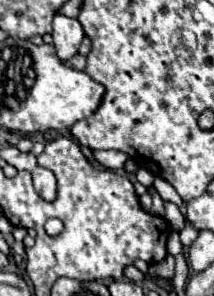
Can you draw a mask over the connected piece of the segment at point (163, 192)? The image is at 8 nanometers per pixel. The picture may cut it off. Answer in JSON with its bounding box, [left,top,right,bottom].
[153,178,183,206]

